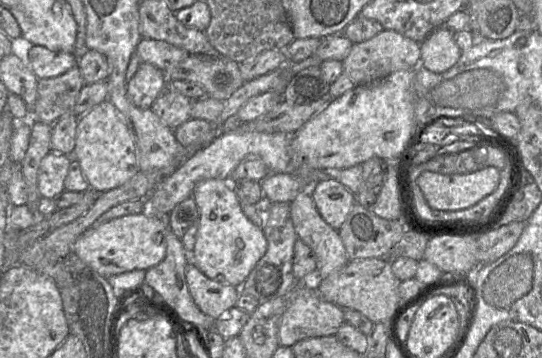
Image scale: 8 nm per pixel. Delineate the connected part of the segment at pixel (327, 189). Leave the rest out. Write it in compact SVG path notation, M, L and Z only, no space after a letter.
M334 177L324 178L308 190L323 219L339 230L356 202L356 197Z

